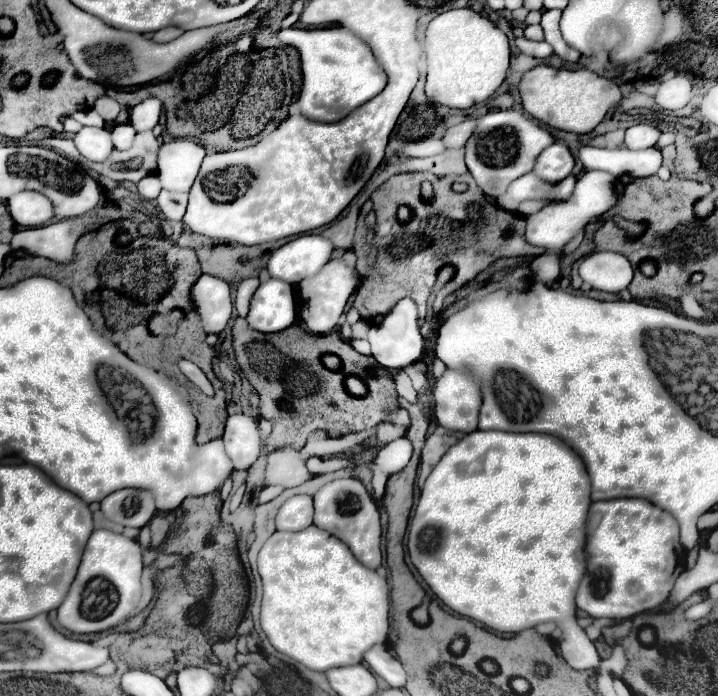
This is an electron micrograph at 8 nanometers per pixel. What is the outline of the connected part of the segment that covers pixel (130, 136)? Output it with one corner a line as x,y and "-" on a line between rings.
118,124
112,128
112,140
116,150
128,150
134,142
136,130
132,128
132,124

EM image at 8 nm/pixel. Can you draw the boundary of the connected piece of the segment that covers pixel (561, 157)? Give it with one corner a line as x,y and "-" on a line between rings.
554,142
552,146
548,146
548,148
538,156
534,172
536,172
542,180
560,182
560,180
564,180
568,174
572,174
574,164
576,164
576,160
574,160
572,152
570,152
564,144

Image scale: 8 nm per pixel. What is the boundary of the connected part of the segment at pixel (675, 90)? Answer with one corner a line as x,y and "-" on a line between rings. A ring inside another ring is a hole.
680,72
674,78
662,82
656,102
664,110
680,110
684,108
692,98
692,74

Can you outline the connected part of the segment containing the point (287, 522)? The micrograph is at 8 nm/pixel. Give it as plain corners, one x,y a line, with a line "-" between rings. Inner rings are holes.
292,496
276,516
278,530
304,530
314,524
312,496

